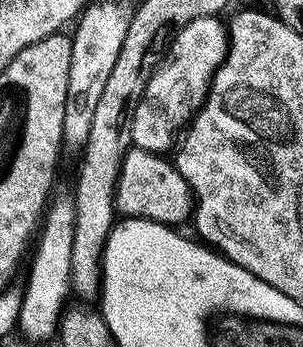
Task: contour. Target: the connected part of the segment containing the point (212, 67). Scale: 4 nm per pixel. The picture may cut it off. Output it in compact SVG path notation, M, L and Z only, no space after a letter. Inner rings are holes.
M220 17L195 20L195 24L187 24L187 28L183 28L173 39L163 65L154 73L147 92L141 97L141 103L133 111L131 125L134 147L151 154L168 155L179 135L205 105L213 77L217 75L218 68L225 64L229 48L229 32L226 23L221 21Z

